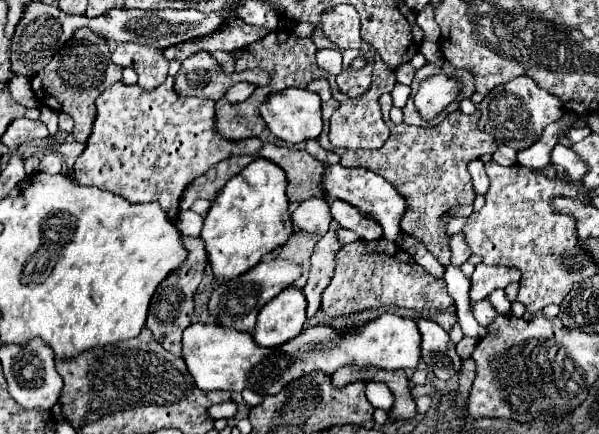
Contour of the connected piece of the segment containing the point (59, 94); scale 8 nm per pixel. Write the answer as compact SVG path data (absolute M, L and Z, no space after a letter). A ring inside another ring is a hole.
M84 27L84 29L78 29L66 41L66 45L60 49L60 53L54 55L54 59L40 73L36 73L30 79L30 89L34 91L34 95L38 97L38 101L44 107L50 107L60 113L68 113L74 119L72 137L80 143L86 143L86 139L90 137L90 131L92 131L94 117L96 117L94 101L104 89L114 85L116 81L120 81L120 71L122 71L122 67L114 65L110 59L106 39L102 39L100 35L96 35L94 31Z

